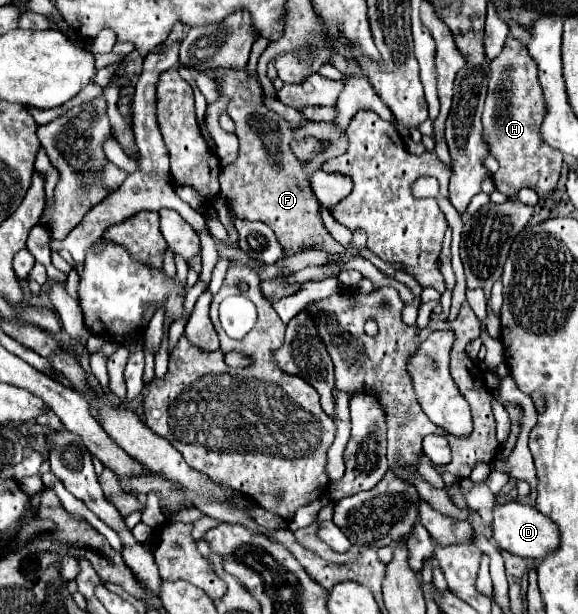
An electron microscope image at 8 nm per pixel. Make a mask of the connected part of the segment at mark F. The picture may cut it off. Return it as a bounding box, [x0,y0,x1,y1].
[215,70,413,304]

